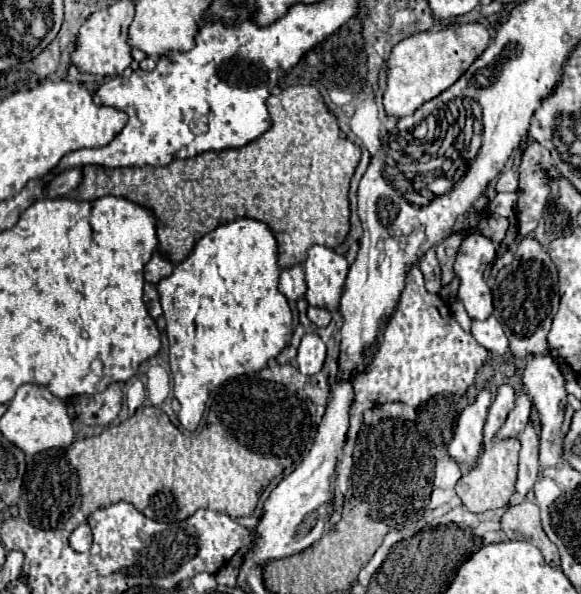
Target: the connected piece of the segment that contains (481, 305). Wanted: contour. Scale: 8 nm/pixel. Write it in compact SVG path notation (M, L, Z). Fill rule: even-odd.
M480 233L468 235L458 249L456 273L460 277L458 299L466 307L472 319L484 321L492 313L492 291L486 285L482 273L496 259L496 247Z

